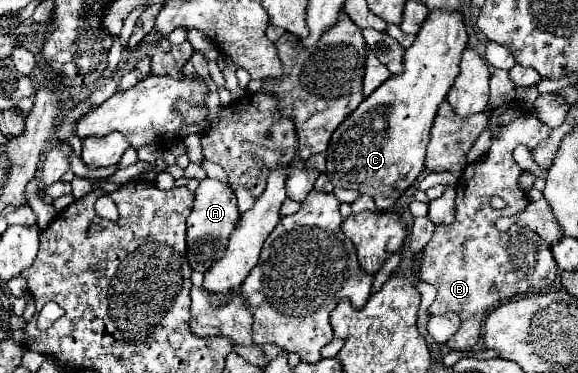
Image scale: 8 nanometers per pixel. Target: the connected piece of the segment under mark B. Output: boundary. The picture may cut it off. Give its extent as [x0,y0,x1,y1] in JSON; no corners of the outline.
[418,116,558,350]

